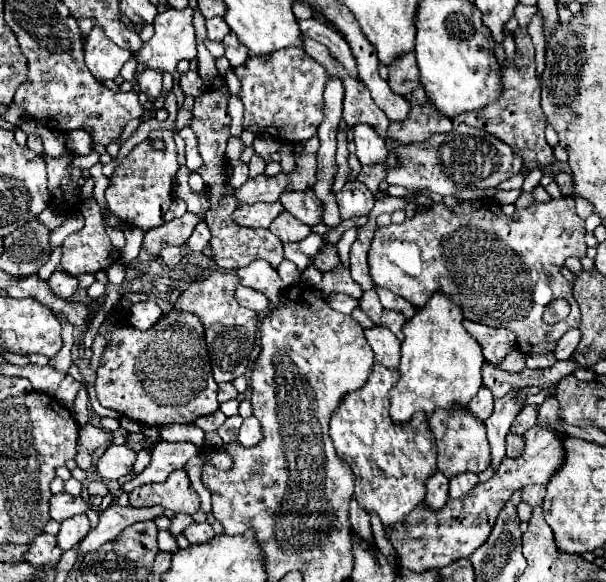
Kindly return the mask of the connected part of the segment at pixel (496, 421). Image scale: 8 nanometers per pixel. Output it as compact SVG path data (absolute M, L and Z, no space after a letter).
M516 390L506 394L500 400L494 400L494 412L488 418L486 426L486 436L488 436L488 444L490 444L490 452L492 452L492 462L490 468L496 470L502 462L502 458L506 456L506 434L510 432L510 424L516 418L516 414L522 410L520 404L516 404Z

